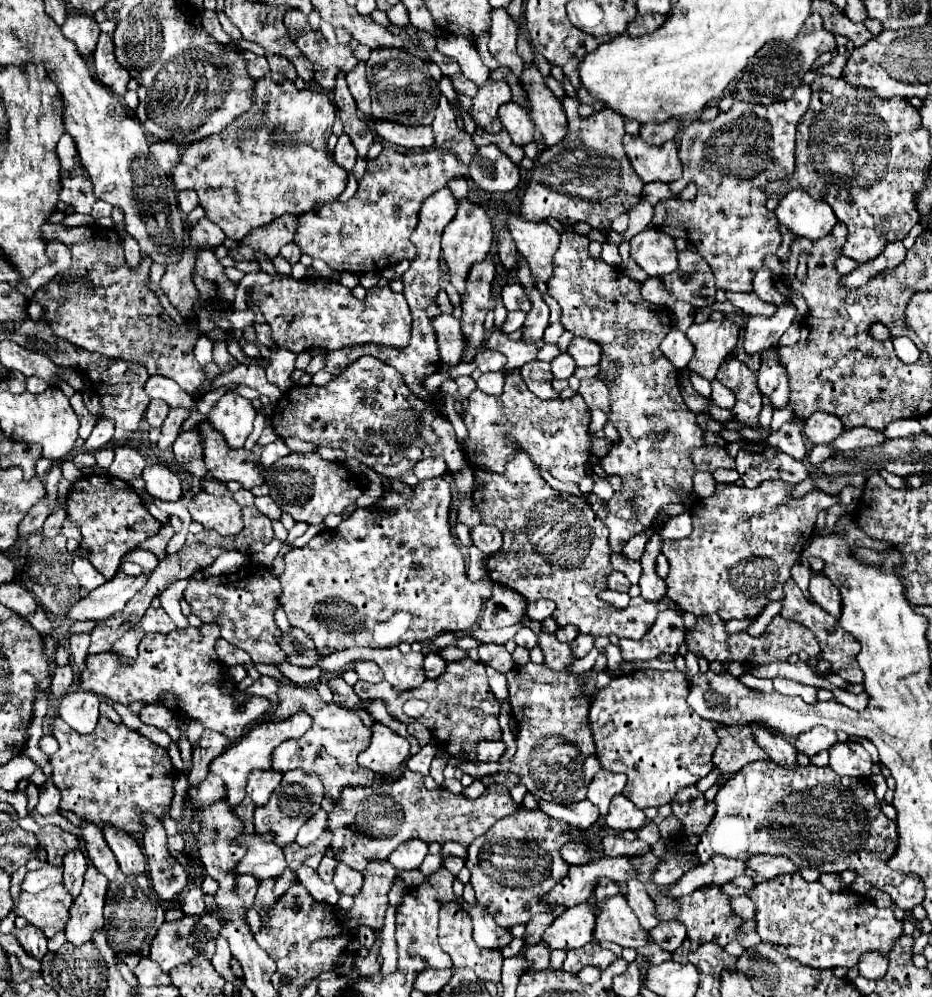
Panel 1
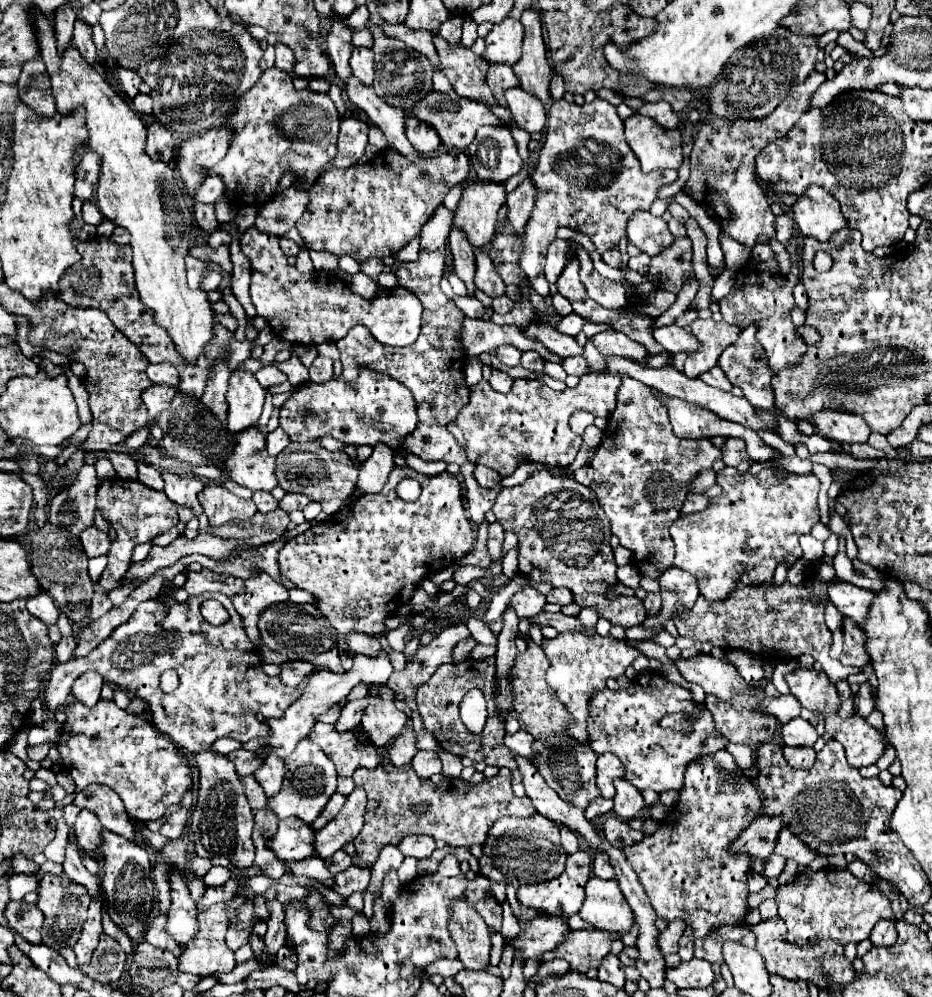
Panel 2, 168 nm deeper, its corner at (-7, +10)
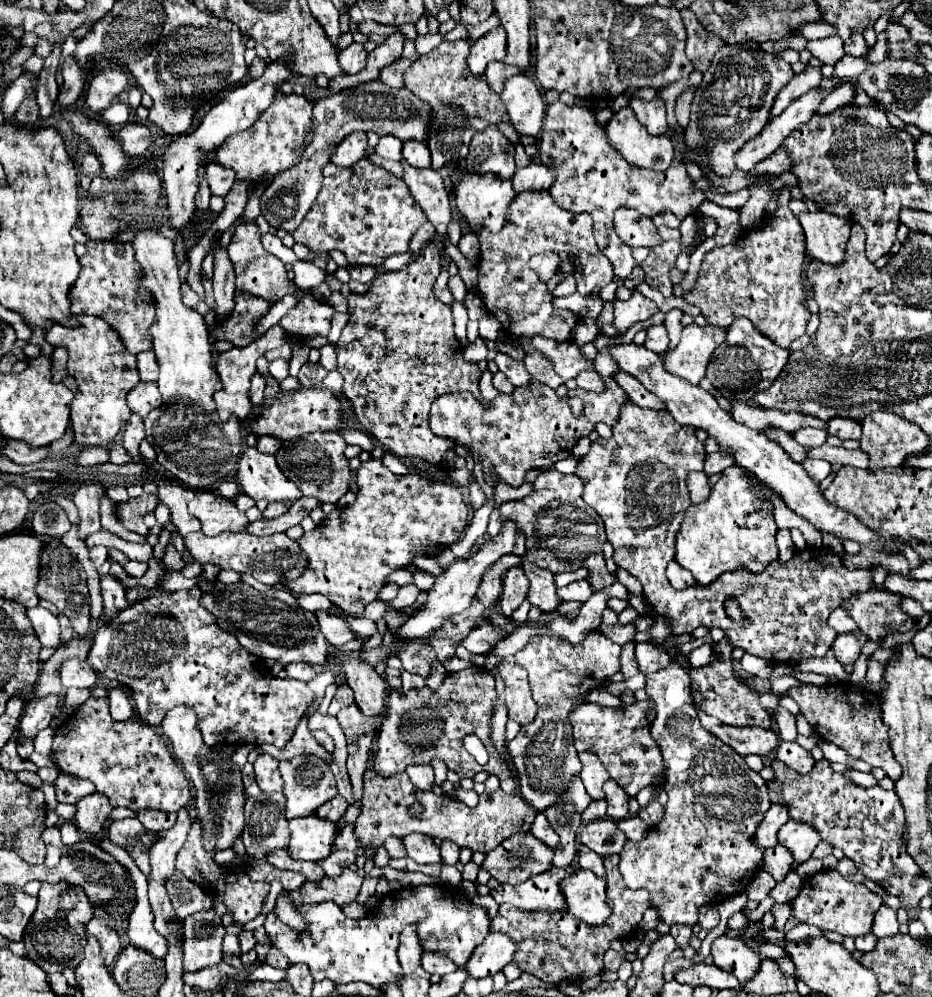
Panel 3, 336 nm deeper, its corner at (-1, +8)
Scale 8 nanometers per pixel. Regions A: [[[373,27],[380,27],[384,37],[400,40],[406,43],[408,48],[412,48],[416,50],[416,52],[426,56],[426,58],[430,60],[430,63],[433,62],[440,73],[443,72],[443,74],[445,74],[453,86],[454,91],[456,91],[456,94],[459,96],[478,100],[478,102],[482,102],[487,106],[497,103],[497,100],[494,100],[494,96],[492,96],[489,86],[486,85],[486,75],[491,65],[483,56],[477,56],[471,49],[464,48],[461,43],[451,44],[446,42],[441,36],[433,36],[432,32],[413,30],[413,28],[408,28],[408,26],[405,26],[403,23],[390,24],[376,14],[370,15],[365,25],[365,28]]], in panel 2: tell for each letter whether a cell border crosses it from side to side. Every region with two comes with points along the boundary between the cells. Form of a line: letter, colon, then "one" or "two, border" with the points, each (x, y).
A: two, border (433, 36), (432, 41), (443, 71)

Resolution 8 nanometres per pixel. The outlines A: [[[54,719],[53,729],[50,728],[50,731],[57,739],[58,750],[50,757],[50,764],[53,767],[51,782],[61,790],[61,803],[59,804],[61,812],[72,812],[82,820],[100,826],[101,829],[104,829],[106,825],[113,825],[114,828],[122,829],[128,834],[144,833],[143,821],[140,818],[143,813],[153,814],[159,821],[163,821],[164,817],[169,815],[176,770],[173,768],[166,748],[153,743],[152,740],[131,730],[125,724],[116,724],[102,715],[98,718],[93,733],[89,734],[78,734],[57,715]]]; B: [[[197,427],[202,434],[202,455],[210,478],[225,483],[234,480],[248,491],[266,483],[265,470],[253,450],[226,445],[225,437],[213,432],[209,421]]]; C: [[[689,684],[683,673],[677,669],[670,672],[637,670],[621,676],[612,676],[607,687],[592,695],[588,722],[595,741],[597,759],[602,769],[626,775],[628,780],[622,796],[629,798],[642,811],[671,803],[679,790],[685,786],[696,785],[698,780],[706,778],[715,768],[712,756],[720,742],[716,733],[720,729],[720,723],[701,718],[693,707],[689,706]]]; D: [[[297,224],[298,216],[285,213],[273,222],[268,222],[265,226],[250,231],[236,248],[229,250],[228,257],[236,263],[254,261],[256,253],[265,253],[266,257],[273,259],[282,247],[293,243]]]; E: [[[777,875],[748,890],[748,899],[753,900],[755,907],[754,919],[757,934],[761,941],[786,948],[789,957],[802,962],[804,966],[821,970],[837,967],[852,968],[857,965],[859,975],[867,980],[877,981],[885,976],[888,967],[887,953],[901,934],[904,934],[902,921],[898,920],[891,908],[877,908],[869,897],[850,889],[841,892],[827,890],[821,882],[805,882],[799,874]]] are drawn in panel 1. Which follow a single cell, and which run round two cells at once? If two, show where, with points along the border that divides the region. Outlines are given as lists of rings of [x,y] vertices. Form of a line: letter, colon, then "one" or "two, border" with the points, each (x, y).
A: one
B: one
C: one
D: one
E: two, border (885, 955), (875, 951), (864, 952), (855, 964)

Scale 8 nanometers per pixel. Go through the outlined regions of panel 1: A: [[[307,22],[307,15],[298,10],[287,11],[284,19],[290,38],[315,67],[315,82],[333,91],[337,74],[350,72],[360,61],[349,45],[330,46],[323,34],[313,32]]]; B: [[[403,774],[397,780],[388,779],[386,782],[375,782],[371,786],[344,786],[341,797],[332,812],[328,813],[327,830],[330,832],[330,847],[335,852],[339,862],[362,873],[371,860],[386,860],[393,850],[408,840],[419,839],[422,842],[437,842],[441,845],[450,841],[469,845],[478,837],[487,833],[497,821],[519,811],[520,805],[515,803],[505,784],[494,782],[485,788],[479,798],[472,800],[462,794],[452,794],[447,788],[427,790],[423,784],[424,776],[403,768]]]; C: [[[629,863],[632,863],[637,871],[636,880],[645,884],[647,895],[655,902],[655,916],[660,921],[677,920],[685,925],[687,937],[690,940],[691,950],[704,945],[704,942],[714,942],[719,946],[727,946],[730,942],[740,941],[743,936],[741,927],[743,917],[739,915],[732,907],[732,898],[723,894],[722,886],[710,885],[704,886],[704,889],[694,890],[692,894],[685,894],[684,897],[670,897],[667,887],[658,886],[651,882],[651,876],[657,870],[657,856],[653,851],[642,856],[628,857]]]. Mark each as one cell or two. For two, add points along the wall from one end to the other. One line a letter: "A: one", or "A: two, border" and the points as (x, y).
A: one
B: one
C: one

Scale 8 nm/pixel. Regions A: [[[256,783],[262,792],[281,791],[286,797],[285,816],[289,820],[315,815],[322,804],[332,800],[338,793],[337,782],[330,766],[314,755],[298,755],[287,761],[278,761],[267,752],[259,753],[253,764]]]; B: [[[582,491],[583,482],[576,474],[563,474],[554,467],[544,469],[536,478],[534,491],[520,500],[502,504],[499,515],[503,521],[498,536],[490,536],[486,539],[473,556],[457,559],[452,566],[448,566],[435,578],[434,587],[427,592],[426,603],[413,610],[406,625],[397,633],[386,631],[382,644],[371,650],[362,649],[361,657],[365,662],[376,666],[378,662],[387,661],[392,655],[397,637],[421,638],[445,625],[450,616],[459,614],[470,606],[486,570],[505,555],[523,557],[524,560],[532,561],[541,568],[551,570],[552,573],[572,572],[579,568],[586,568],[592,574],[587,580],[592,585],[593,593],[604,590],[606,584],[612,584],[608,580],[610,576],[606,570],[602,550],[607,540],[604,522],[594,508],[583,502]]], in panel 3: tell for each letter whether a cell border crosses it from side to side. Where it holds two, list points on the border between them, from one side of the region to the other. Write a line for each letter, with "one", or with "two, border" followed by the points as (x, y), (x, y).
A: two, border (279, 761), (278, 770), (283, 780), (281, 791)
B: two, border (503, 519), (512, 518), (516, 522), (518, 529), (525, 536), (524, 557)

